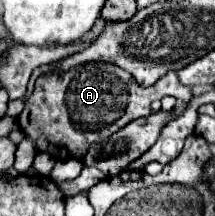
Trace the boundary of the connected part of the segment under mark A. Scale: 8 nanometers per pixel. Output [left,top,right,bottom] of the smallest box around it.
[18,61,192,159]

